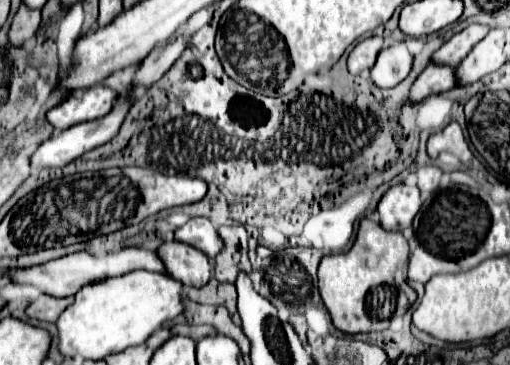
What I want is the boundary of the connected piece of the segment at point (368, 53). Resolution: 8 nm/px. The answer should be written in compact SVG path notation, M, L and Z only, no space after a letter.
M371 36L371 38L365 38L363 42L359 42L353 48L353 52L349 54L349 60L347 60L349 72L359 74L359 72L371 68L375 64L375 58L381 52L381 48L383 48L383 38L381 36Z

